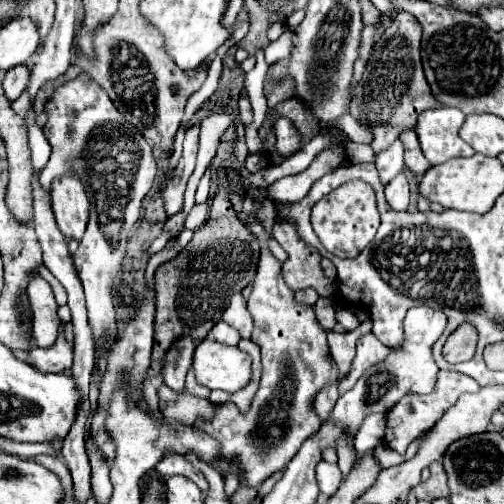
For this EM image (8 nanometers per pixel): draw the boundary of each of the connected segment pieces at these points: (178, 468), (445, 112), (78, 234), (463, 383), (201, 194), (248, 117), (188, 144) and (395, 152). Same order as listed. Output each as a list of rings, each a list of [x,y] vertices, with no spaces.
[[[166,455],[158,465],[156,471],[164,477],[172,477],[172,475],[184,475],[190,481],[194,481],[202,491],[208,491],[208,481],[204,479],[204,475],[200,471],[196,471],[196,467],[192,467],[192,463],[184,457],[178,455]]]
[[[438,107],[424,111],[418,117],[416,135],[424,157],[432,165],[440,165],[454,157],[472,157],[476,151],[460,139],[458,129],[466,121],[466,115],[460,109]]]
[[[62,175],[52,181],[52,209],[56,223],[66,237],[82,239],[88,223],[90,201],[78,175]]]
[[[440,371],[438,373],[438,381],[436,381],[432,393],[428,393],[428,395],[416,395],[416,393],[404,395],[396,403],[396,407],[392,407],[386,413],[386,435],[384,435],[384,443],[390,449],[394,449],[394,451],[404,453],[406,447],[416,437],[420,437],[428,429],[432,429],[442,419],[442,415],[448,411],[448,407],[452,407],[462,393],[472,393],[472,391],[478,391],[478,389],[480,389],[480,385],[472,377],[468,377],[464,373],[458,373],[458,371]]]
[[[210,164],[197,187],[197,191],[195,194],[195,204],[204,203],[209,199],[210,186],[212,180],[211,171],[212,171],[212,166]]]
[[[247,95],[242,96],[238,102],[238,111],[241,122],[248,125],[253,120],[253,110]]]
[[[198,123],[192,125],[192,127],[188,127],[188,131],[184,135],[184,151],[182,151],[182,157],[178,161],[178,167],[172,171],[170,183],[162,191],[164,209],[166,209],[168,217],[172,217],[172,215],[176,215],[176,213],[182,211],[186,183],[188,183],[188,177],[192,175],[192,171],[194,171],[194,165],[196,165],[198,135],[200,135],[200,125]]]
[[[396,139],[386,151],[376,157],[376,167],[384,185],[404,169],[404,145],[400,139]]]

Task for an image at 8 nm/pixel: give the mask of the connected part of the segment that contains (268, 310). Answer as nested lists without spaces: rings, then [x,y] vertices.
[[[266,247],[260,251],[248,309],[254,317],[252,341],[262,351],[264,371],[260,389],[246,415],[240,415],[236,405],[224,403],[216,405],[216,419],[212,423],[196,423],[196,427],[208,431],[224,447],[224,463],[220,463],[222,475],[230,471],[232,457],[236,455],[242,469],[240,481],[246,487],[258,487],[274,471],[284,469],[300,451],[302,443],[316,435],[320,419],[312,415],[312,395],[332,375],[338,375],[338,367],[330,359],[326,331],[316,321],[314,309],[294,299],[294,291],[282,277],[282,263]]]

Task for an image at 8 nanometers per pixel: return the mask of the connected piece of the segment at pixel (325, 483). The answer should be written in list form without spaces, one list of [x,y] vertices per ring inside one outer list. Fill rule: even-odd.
[[[320,461],[316,465],[316,479],[318,479],[318,485],[320,485],[322,495],[330,497],[330,495],[334,495],[338,491],[338,487],[342,483],[342,473],[340,473],[338,465]]]

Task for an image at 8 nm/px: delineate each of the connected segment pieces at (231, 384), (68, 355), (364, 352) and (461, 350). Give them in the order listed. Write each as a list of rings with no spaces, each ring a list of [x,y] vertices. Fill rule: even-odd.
[[[204,339],[194,351],[194,371],[198,383],[208,389],[236,393],[252,379],[252,359],[238,347]]]
[[[68,307],[58,309],[60,315],[60,327],[58,327],[58,339],[52,347],[34,347],[28,353],[28,361],[34,367],[40,367],[40,371],[68,371],[74,361],[74,349],[72,343],[66,341],[66,329],[64,325],[70,321]]]
[[[366,333],[364,337],[360,337],[358,339],[358,353],[356,353],[356,357],[352,361],[352,369],[344,379],[340,379],[340,393],[352,389],[354,383],[360,379],[360,375],[368,367],[372,367],[372,365],[376,365],[376,363],[380,363],[380,361],[384,361],[388,357],[388,351],[390,351],[390,347],[382,345],[376,339],[374,333]]]
[[[462,323],[446,341],[444,345],[444,359],[448,363],[460,363],[472,359],[476,351],[478,333],[470,323]]]

